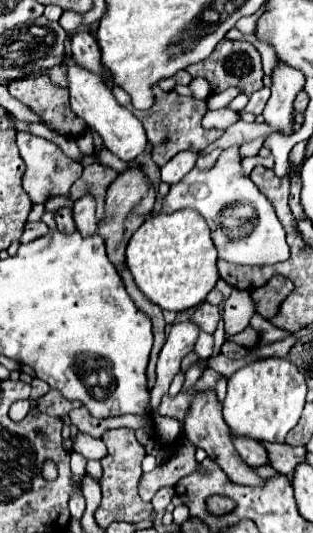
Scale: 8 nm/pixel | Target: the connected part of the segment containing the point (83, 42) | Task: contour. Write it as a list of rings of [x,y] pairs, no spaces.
[[[91,25],[77,27],[77,31],[71,37],[71,55],[81,67],[91,69],[95,75],[103,73],[101,51],[95,37],[91,35]]]

